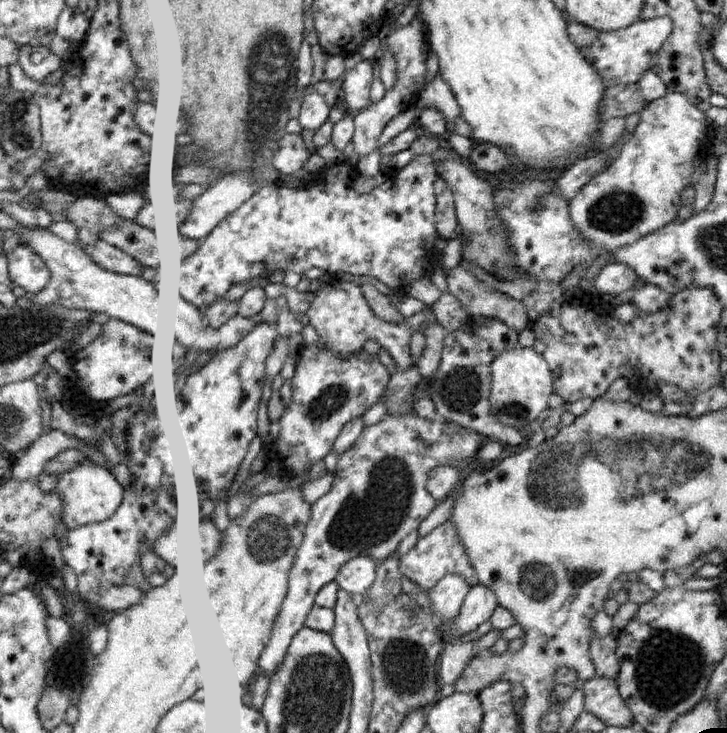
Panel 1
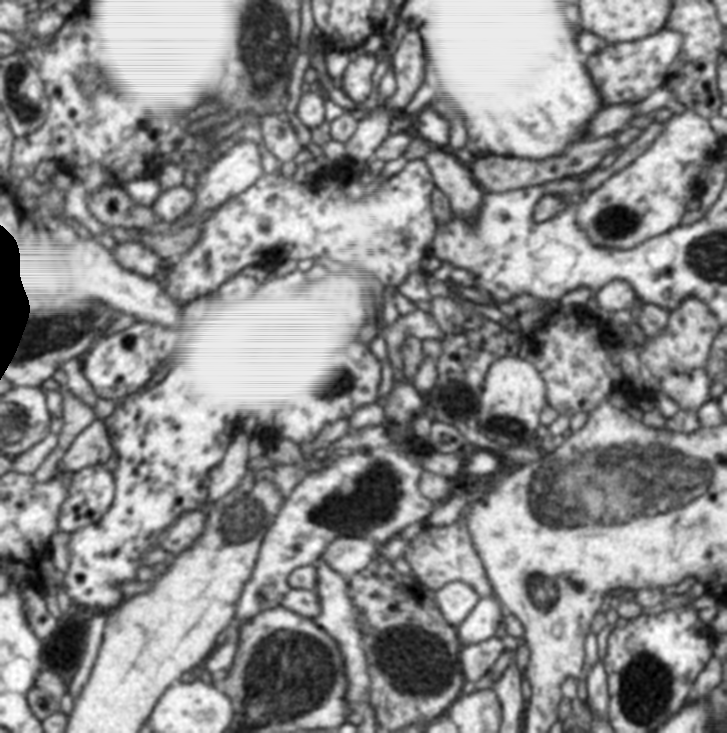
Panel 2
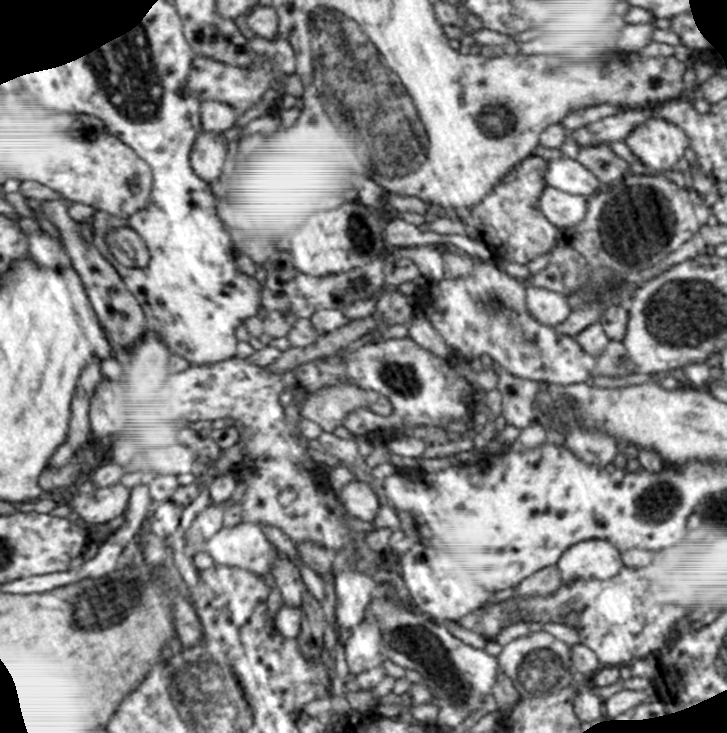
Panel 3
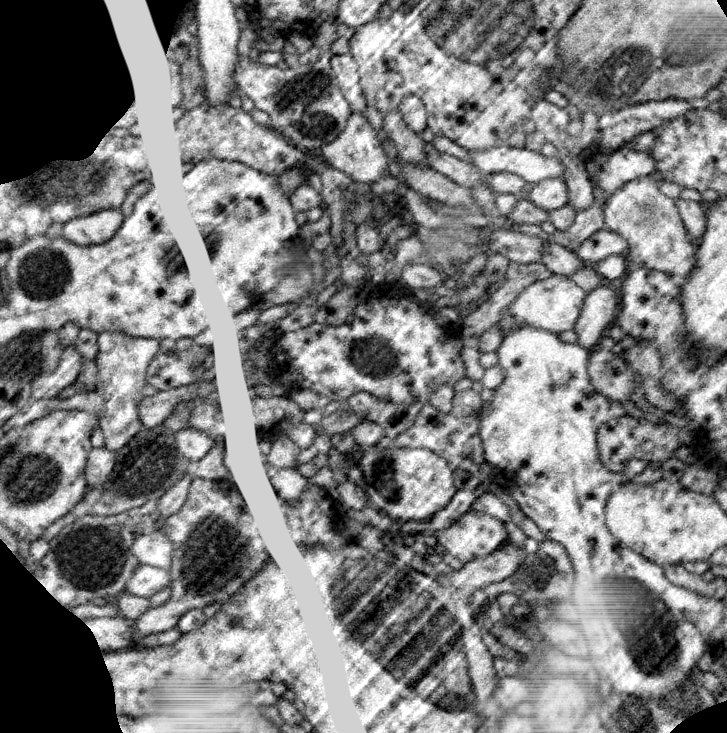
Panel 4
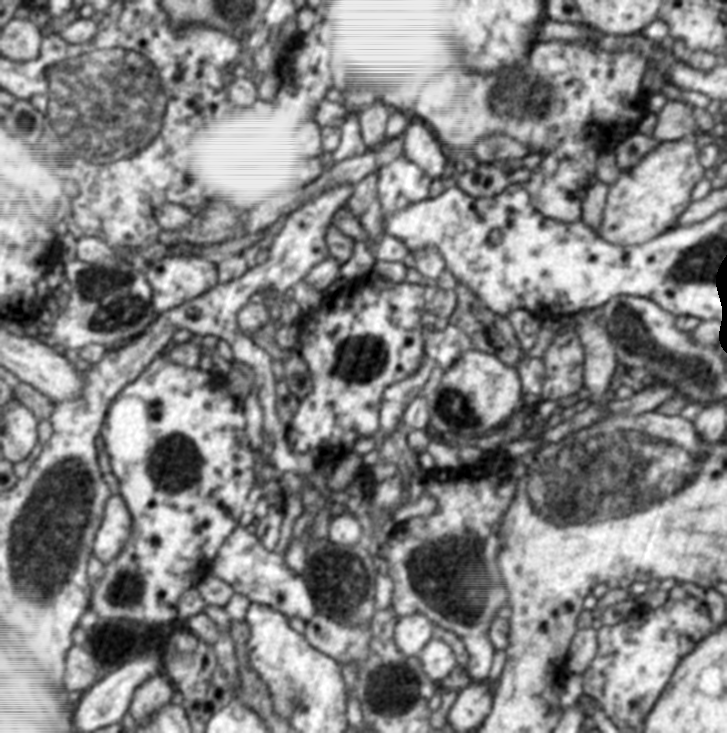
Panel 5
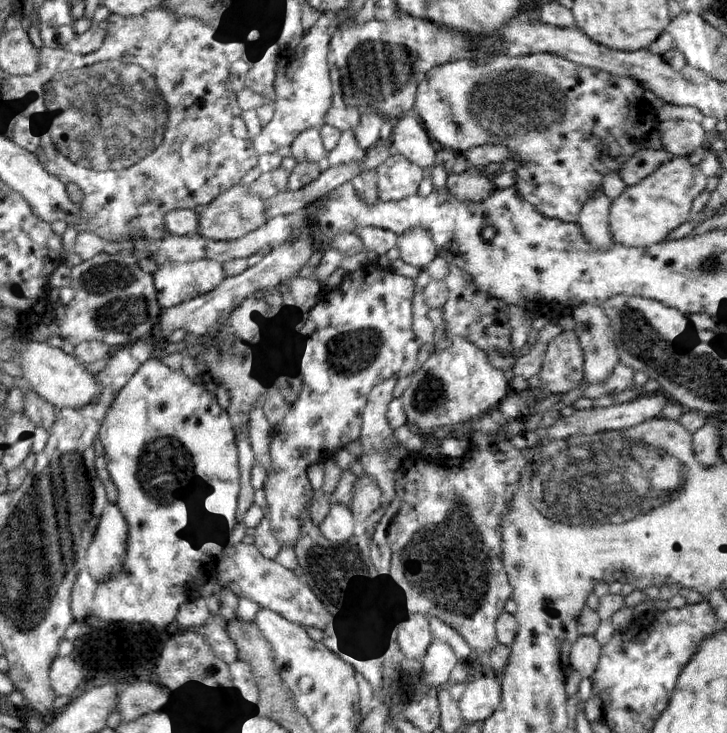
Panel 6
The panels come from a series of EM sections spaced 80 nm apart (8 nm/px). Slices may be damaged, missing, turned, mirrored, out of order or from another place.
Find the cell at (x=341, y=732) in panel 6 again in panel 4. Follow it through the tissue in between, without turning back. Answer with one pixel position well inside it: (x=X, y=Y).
(x=41, y=479)

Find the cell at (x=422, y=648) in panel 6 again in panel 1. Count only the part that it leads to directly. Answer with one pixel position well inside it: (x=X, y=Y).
(x=447, y=597)

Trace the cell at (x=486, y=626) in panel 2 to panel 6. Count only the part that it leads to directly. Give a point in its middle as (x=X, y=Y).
(x=437, y=664)

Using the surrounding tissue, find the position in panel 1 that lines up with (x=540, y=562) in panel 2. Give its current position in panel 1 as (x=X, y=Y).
(x=537, y=550)

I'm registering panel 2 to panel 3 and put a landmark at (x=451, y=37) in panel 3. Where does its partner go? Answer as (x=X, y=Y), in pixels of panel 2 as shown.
(x=621, y=594)

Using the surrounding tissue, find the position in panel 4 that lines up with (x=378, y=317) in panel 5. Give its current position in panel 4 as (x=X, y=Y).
(x=423, y=351)

